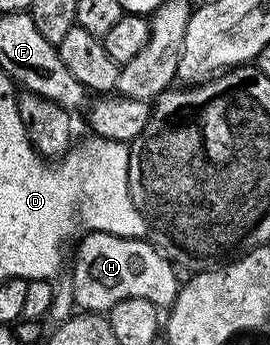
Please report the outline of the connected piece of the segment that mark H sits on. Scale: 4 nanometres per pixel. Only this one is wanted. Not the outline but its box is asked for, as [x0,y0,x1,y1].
[68,231,180,314]

